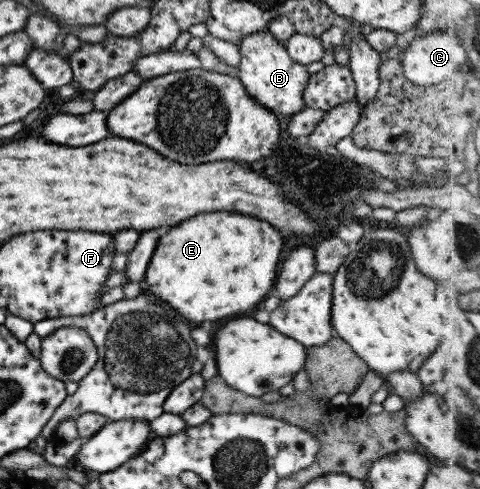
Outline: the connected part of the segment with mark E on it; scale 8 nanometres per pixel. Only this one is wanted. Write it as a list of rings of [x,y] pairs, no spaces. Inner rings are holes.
[[[212,212],[196,214],[159,238],[145,281],[148,290],[168,302],[190,322],[220,320],[256,308],[276,280],[284,240],[280,232],[258,218]]]

